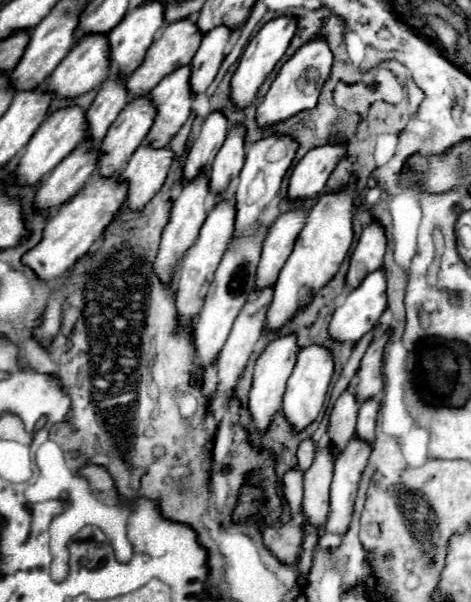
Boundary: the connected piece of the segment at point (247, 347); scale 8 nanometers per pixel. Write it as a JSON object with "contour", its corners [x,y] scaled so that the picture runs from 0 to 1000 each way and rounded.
{"contour":[[[569,477],[552,487],[535,487],[527,503],[514,510],[510,523],[501,527],[493,550],[484,556],[484,566],[476,570],[467,593],[463,593],[463,640],[459,640],[454,659],[480,659],[484,650],[501,646],[501,640],[505,640],[518,613],[522,613],[522,603],[539,583],[539,573],[552,563],[552,553],[561,550],[561,530],[565,530],[565,517],[573,510],[573,500],[577,500],[577,487],[582,487],[582,477]]]}

